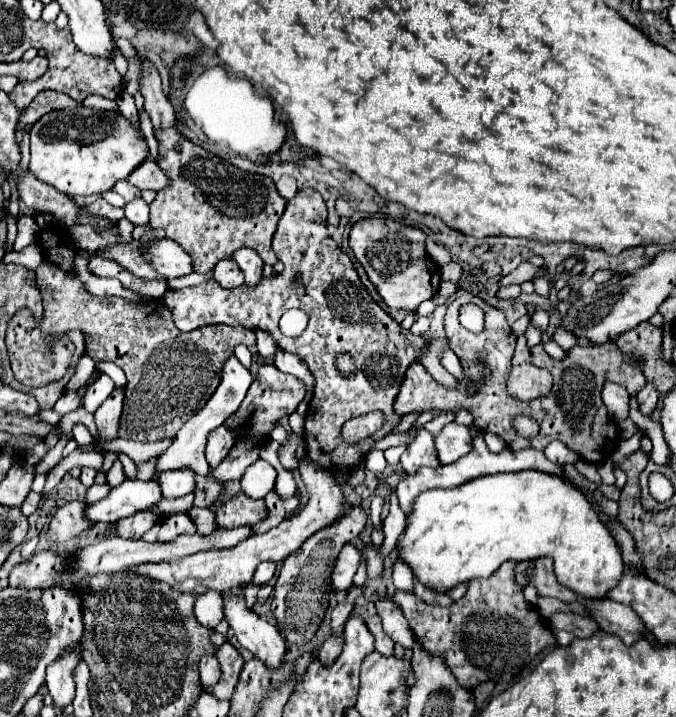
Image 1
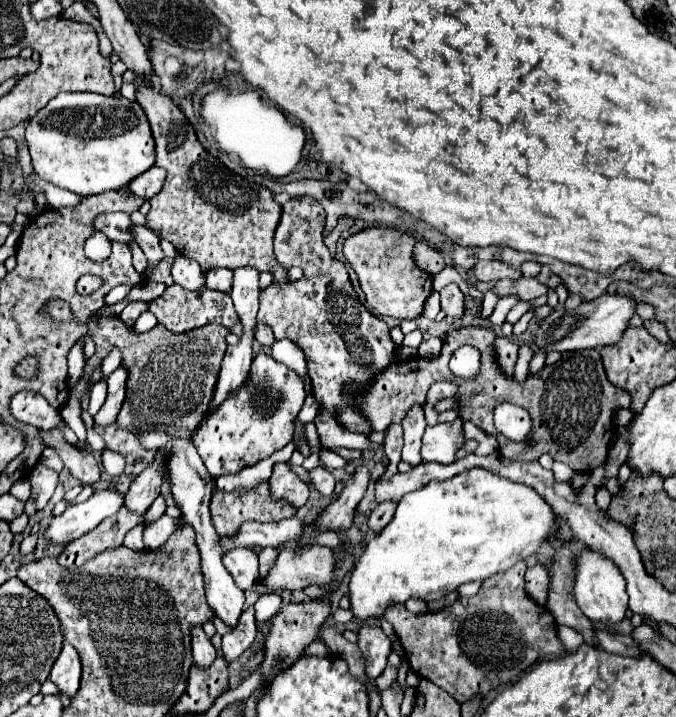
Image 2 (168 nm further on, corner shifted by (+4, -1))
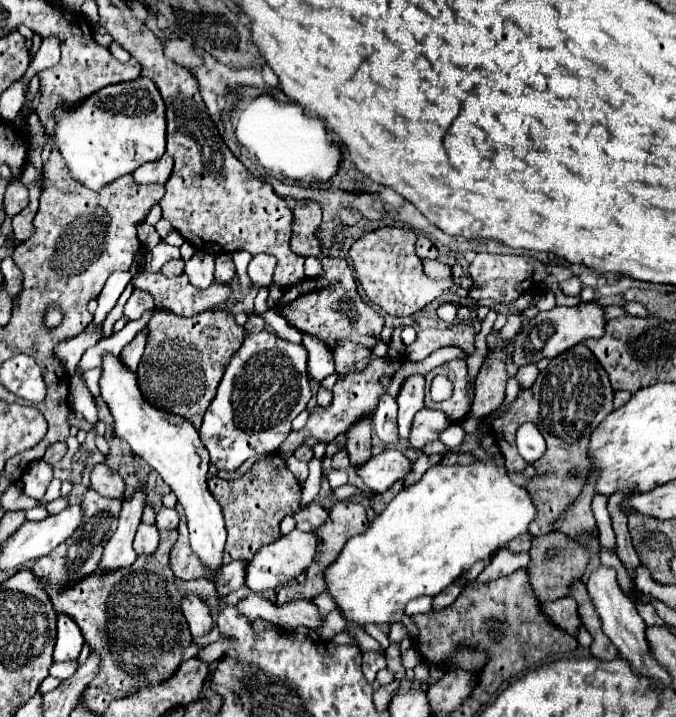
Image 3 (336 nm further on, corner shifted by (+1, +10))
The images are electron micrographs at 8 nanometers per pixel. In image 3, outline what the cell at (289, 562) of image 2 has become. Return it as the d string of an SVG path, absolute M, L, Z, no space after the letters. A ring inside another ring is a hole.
M293 529L291 533L283 535L271 545L263 545L263 549L259 549L259 553L255 553L255 557L247 563L247 587L255 593L263 593L263 591L287 585L297 575L307 571L307 567L315 557L315 551L317 551L315 533L301 533L299 529Z

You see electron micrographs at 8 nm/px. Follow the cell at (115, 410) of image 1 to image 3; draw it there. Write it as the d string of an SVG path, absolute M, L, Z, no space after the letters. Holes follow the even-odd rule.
M143 327L143 329L135 335L135 339L133 339L129 345L123 347L123 351L121 351L121 361L127 363L131 371L137 369L139 359L141 359L143 349L145 349L145 343L147 343L147 327Z

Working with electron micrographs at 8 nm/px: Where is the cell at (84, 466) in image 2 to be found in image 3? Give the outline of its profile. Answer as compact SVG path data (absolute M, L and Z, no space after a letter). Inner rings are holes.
M95 465L91 473L91 489L109 499L125 499L125 481L107 465Z

